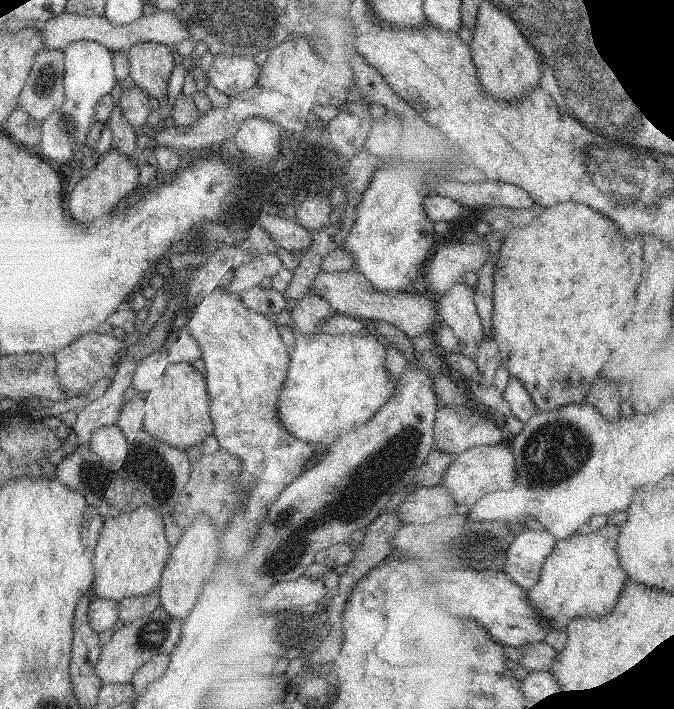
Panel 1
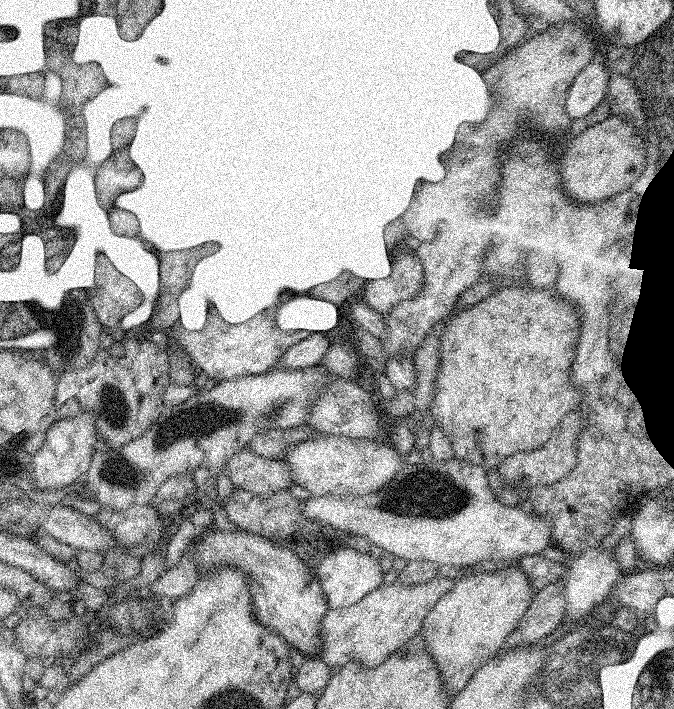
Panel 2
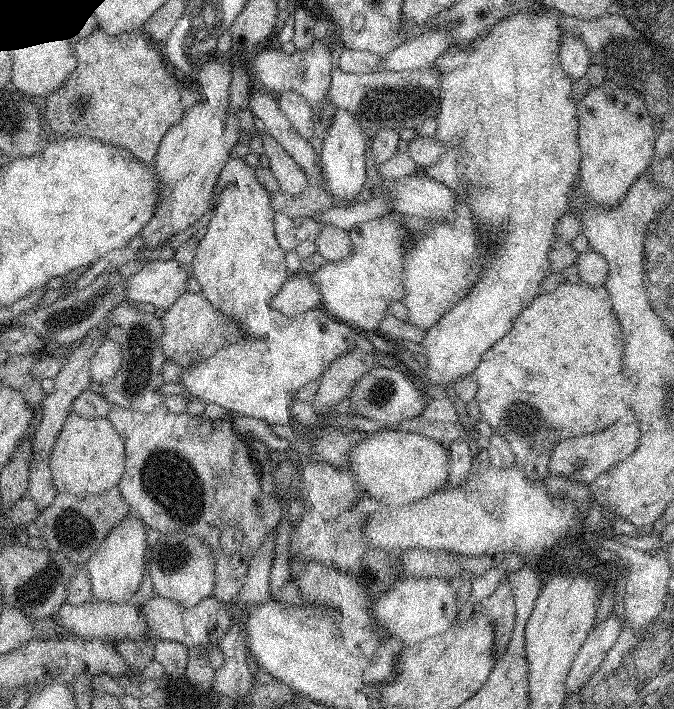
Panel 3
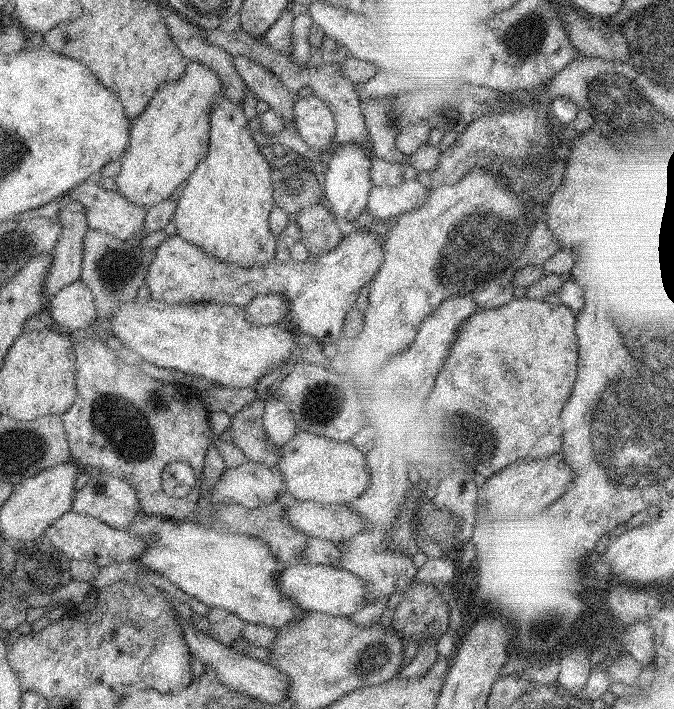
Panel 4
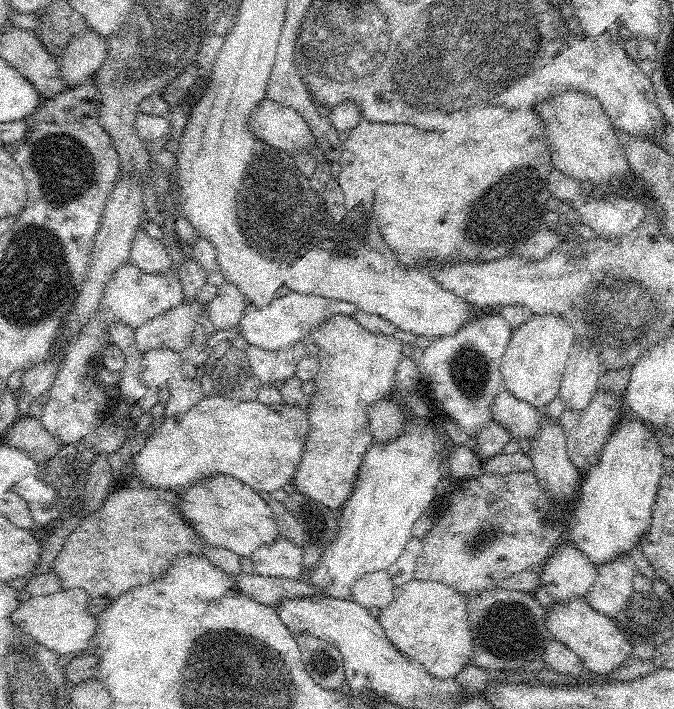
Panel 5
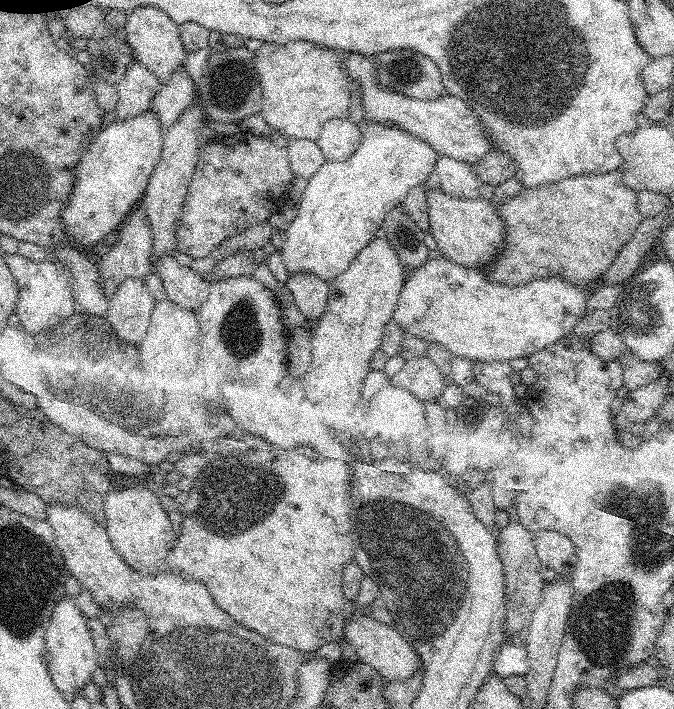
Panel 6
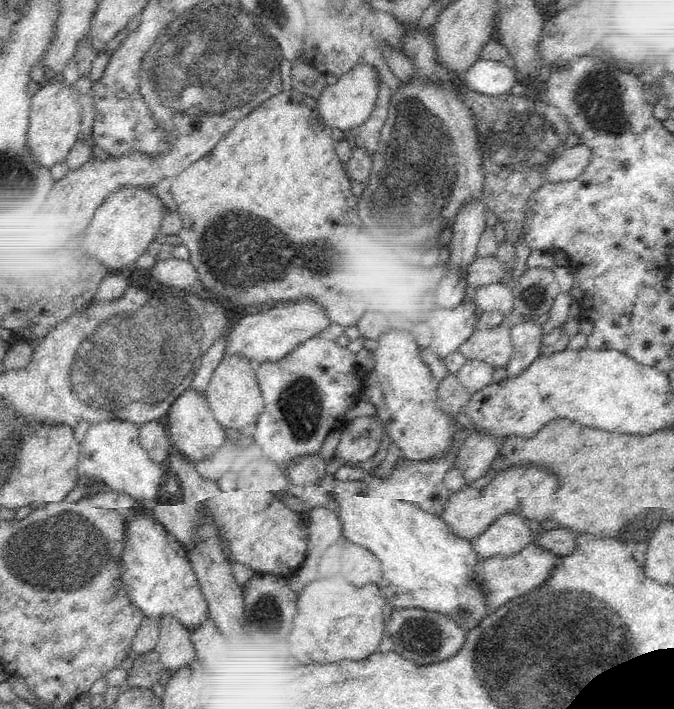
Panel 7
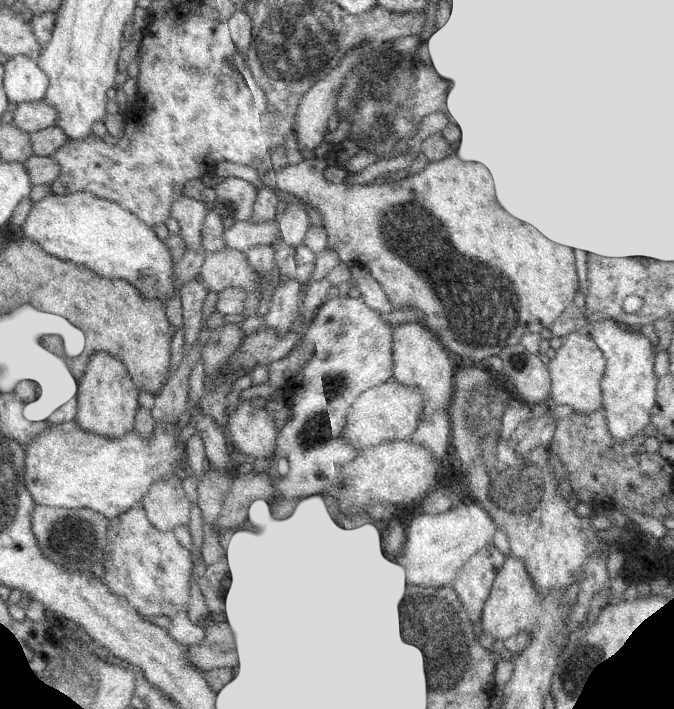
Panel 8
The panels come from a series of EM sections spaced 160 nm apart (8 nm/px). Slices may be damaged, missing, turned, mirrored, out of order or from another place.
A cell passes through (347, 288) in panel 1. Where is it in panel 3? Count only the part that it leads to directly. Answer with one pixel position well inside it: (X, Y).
(336, 244)

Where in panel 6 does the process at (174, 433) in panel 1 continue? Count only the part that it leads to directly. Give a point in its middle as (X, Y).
(360, 302)

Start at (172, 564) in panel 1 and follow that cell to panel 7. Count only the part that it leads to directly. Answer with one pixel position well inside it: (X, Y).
(188, 688)

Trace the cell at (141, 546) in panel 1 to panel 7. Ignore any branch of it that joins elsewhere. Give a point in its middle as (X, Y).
(333, 619)

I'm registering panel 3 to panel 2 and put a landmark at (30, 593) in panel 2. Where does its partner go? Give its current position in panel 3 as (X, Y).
(140, 701)

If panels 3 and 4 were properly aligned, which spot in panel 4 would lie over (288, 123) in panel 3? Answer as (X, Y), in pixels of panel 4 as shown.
(294, 116)

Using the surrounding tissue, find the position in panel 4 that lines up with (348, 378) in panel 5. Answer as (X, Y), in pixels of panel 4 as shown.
(291, 287)

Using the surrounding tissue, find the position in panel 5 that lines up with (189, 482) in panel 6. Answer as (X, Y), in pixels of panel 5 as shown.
(554, 224)

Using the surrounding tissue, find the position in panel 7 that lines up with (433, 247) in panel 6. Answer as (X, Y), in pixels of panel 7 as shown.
(497, 464)

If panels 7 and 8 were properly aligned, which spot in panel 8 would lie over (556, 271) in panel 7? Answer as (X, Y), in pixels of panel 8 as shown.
(219, 177)

